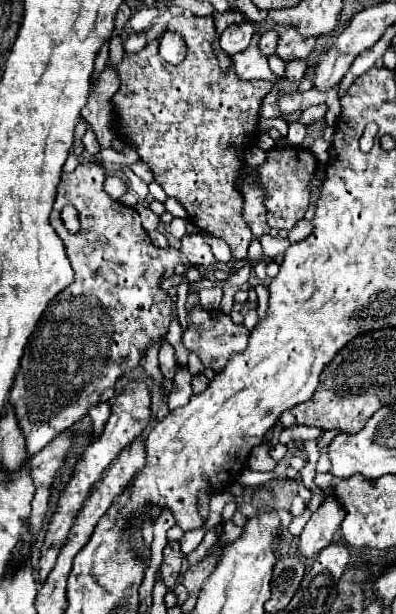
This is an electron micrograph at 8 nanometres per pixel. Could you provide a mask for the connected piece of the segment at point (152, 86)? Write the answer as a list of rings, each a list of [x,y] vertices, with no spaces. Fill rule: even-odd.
[[[174,17],[168,31],[176,31],[186,41],[186,57],[182,63],[172,65],[158,55],[158,39],[146,43],[146,47],[136,55],[124,55],[122,63],[116,67],[120,75],[120,89],[114,93],[116,103],[116,131],[120,139],[132,139],[138,147],[140,159],[154,173],[154,181],[166,191],[166,195],[176,197],[188,213],[188,219],[204,233],[218,237],[230,245],[234,259],[246,259],[252,233],[242,219],[242,195],[236,187],[240,169],[244,167],[246,151],[256,145],[260,103],[270,91],[270,81],[242,81],[236,75],[234,63],[222,69],[214,53],[216,23],[212,17]]]

